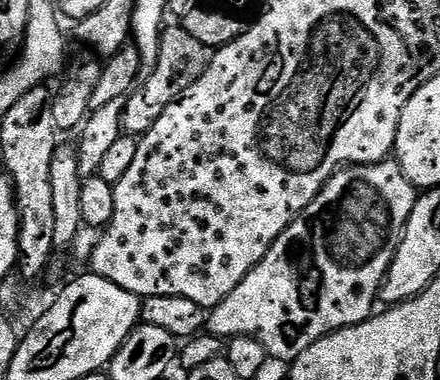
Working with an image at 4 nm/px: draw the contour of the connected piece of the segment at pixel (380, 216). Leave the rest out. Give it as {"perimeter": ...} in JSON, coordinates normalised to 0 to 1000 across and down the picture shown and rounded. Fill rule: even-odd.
{"perimeter":[[[880,416],[852,432],[798,432],[770,442],[766,453],[750,461],[745,479],[736,479],[727,511],[718,511],[718,521],[709,521],[705,539],[657,589],[645,605],[645,616],[636,616],[636,626],[627,626],[627,637],[618,637],[609,668],[600,668],[595,687],[559,724],[555,742],[545,742],[545,753],[536,753],[536,763],[527,763],[527,774],[518,774],[518,784],[509,784],[509,795],[500,795],[489,811],[475,813],[475,882],[507,889],[577,884],[600,911],[607,939],[623,945],[625,937],[632,947],[664,953],[673,942],[682,942],[682,932],[691,932],[691,921],[700,921],[700,911],[709,911],[720,895],[743,884],[748,874],[761,874],[775,863],[789,863],[841,839],[852,818],[850,797],[855,803],[861,797],[868,745],[877,739],[877,724],[891,700],[891,679],[909,647],[914,618],[923,611],[923,587],[950,521],[952,508],[941,484],[927,479],[927,468],[914,439],[905,434],[902,418]]]}

